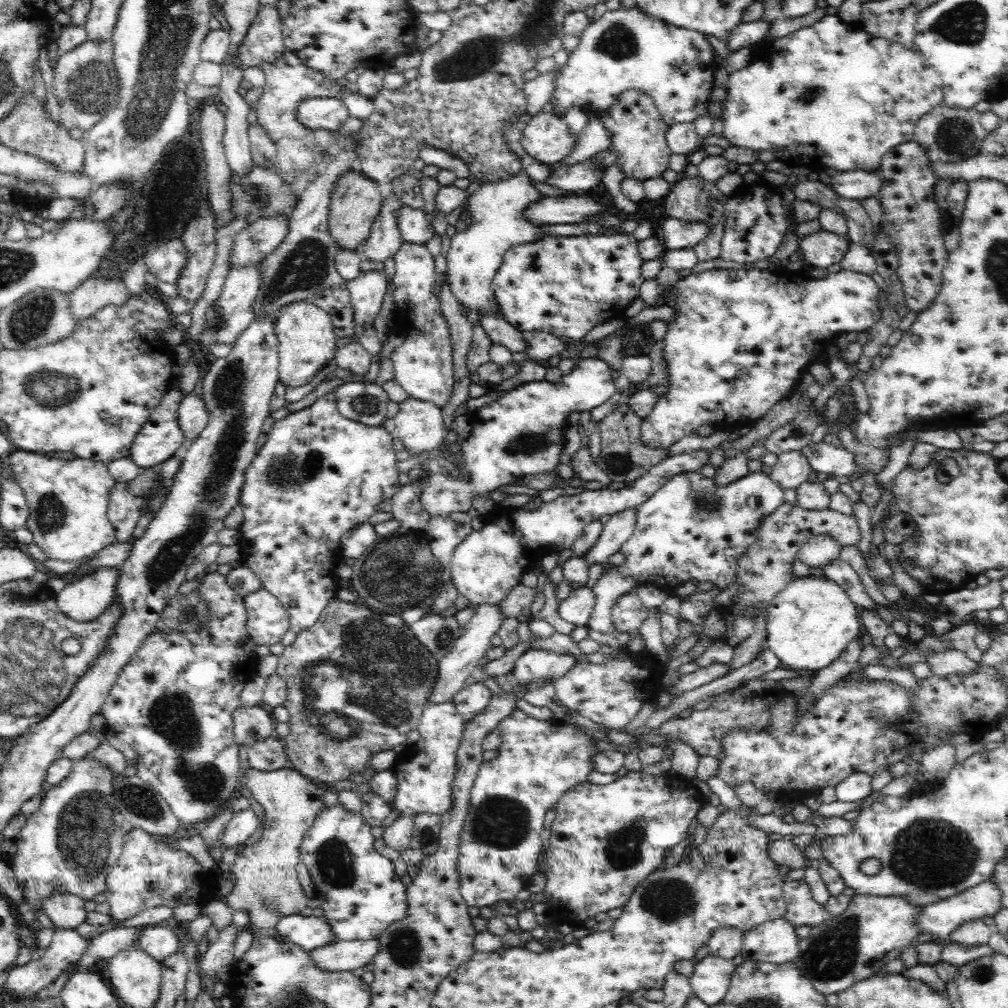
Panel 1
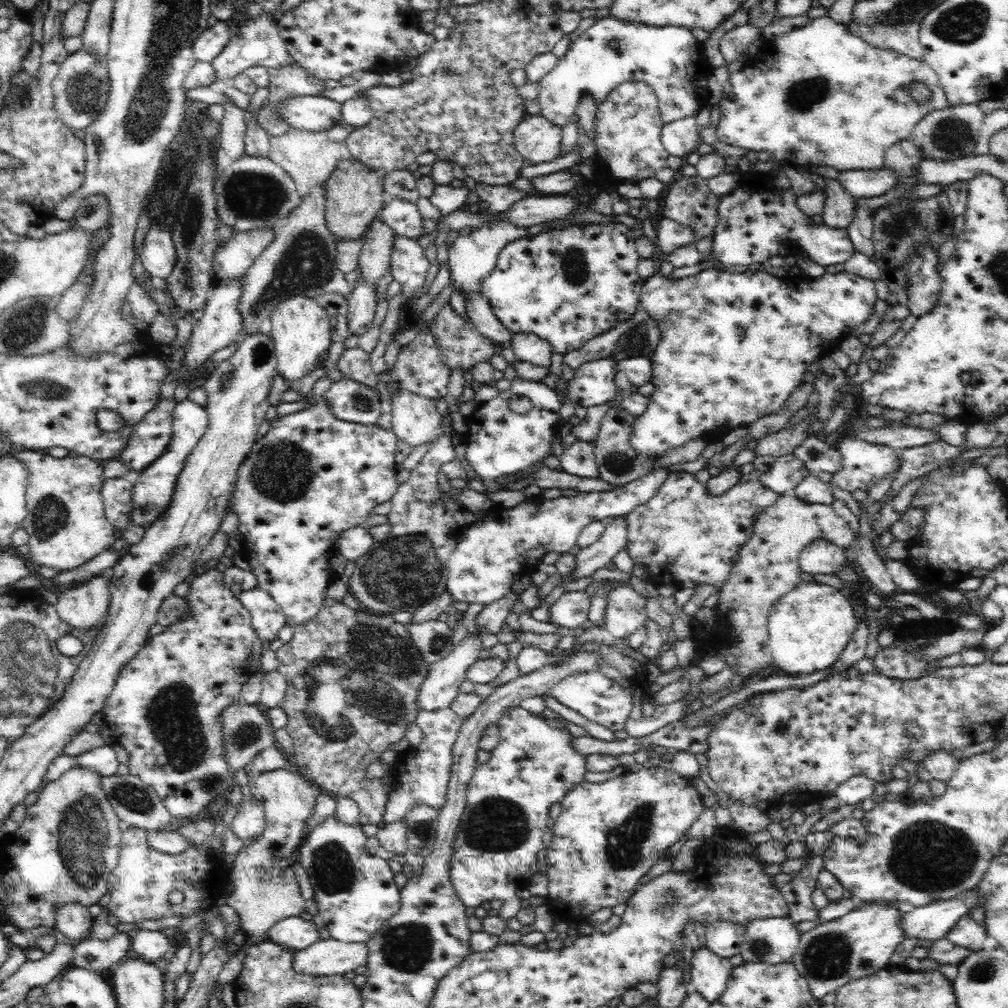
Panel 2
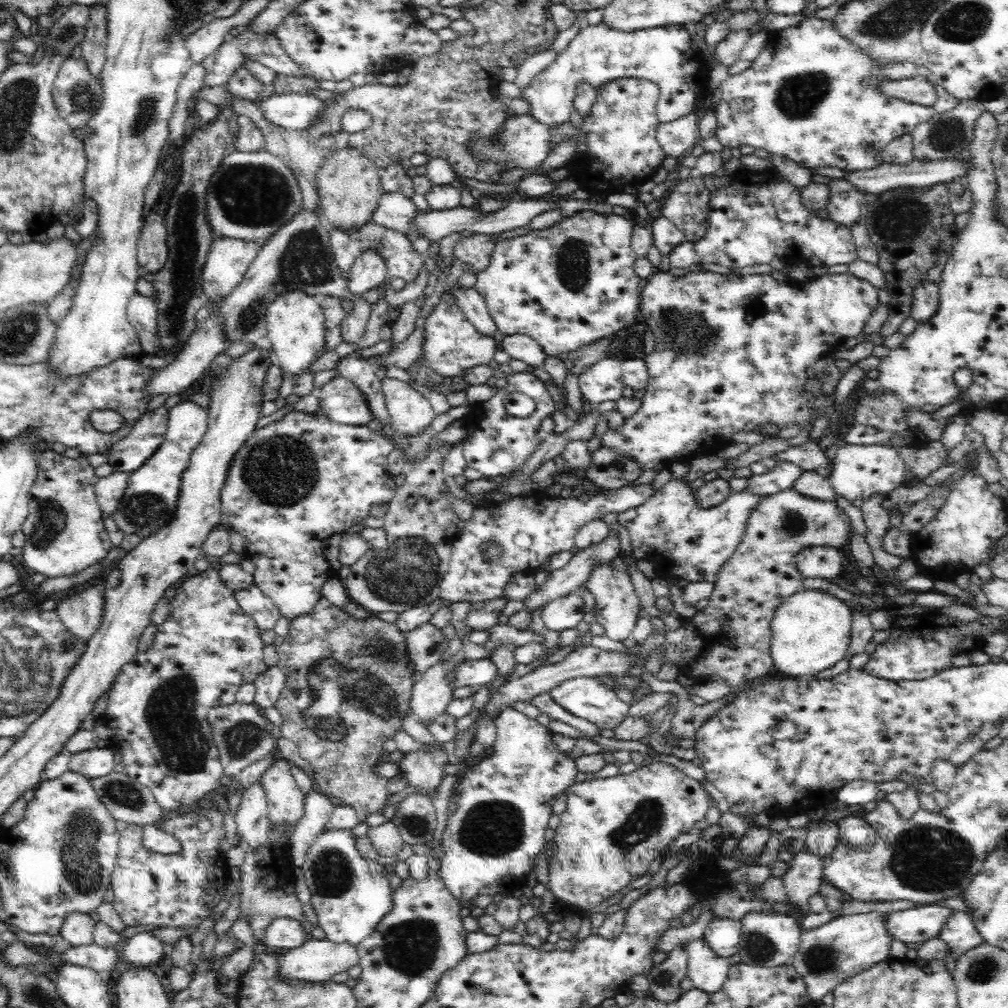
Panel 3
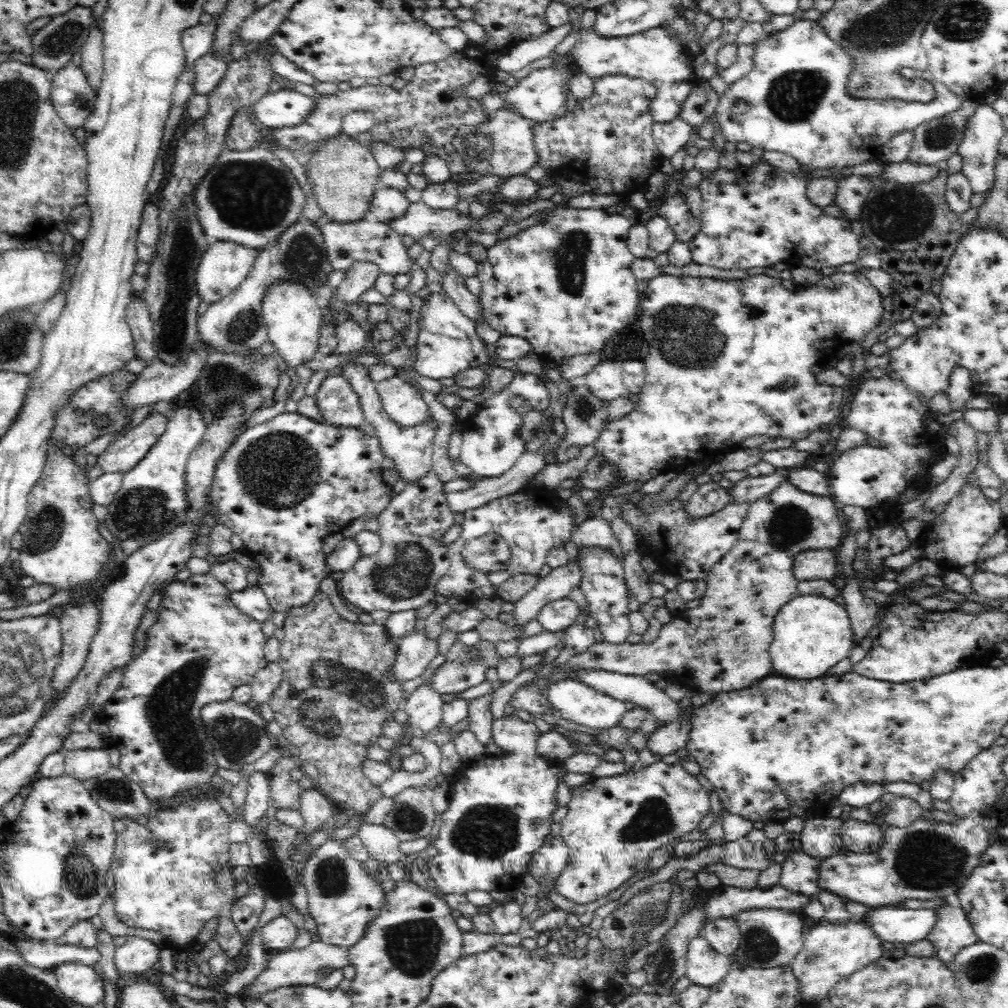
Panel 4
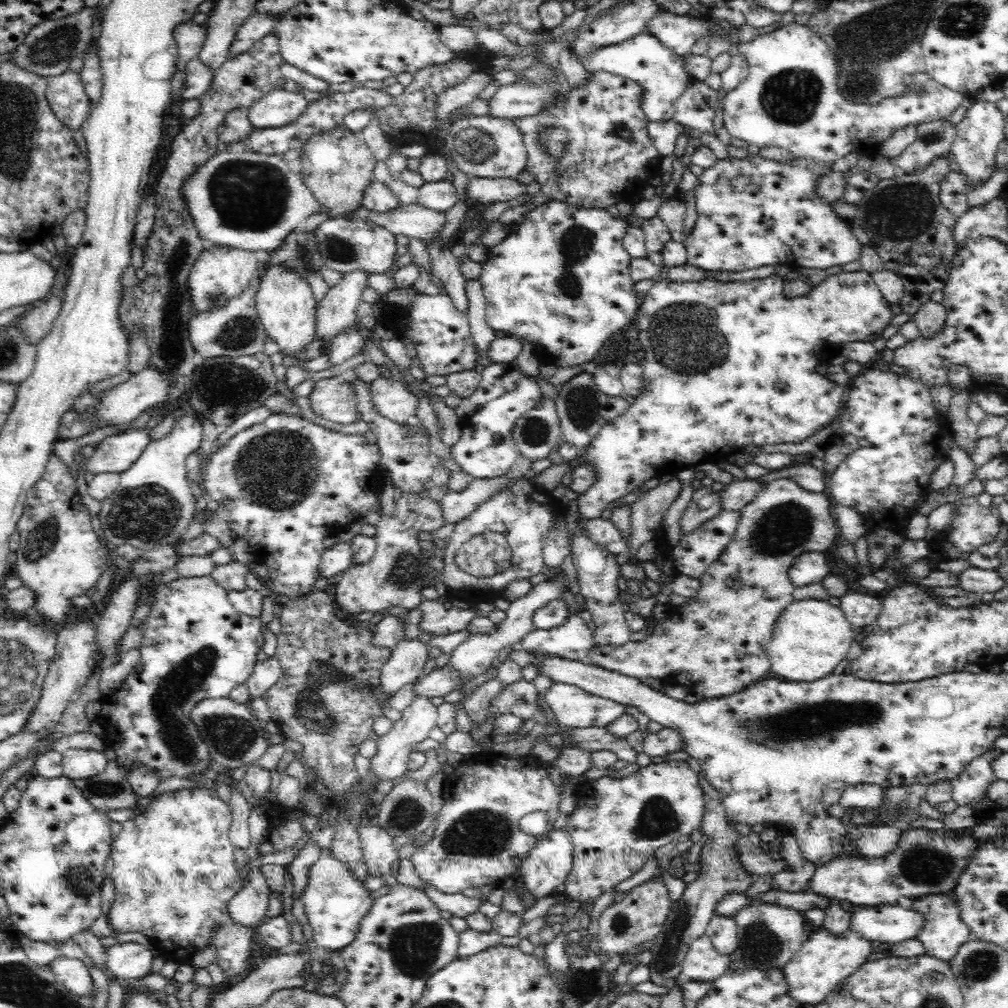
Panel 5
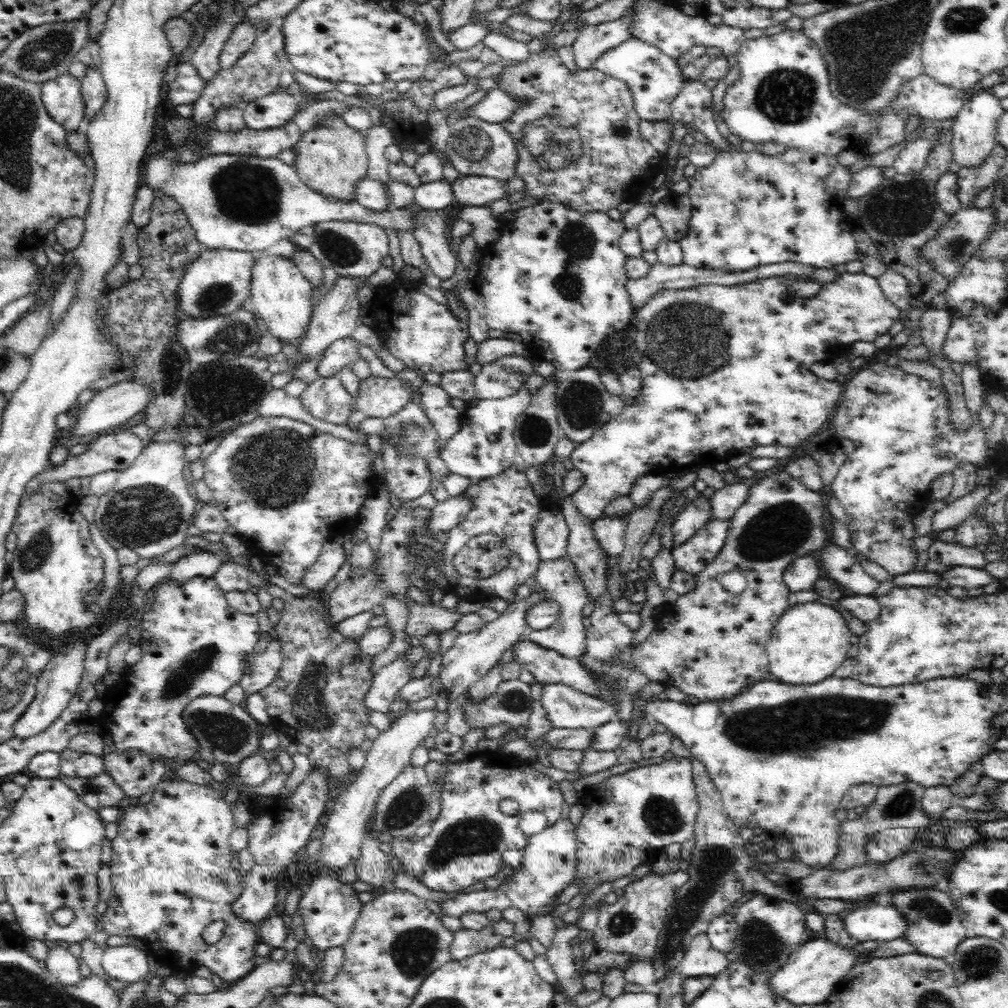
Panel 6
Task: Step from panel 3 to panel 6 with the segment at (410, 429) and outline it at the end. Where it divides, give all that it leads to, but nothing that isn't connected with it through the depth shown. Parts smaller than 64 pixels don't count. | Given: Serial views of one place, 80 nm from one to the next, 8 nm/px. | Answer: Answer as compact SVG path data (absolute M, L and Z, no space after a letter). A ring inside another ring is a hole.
M370 375L360 380L357 392L358 394L355 397L350 398L350 410L351 412L352 410L359 410L360 413L363 413L368 418L389 418L402 410L408 404L408 399L410 398L408 392L402 387L400 379L396 377L387 378Z

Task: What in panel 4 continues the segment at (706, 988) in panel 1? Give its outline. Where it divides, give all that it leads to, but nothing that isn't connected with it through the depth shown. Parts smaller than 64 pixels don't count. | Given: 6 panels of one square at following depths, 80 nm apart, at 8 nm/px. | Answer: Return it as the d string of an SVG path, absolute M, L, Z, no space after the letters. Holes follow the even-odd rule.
M701 934L688 945L684 976L692 984L712 987L726 976L731 964L729 956L718 954Z

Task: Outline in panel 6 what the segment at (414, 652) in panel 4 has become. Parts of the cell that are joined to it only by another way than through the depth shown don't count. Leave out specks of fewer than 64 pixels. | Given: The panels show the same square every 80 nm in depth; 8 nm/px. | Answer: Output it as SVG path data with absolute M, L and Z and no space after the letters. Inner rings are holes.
M400 655L372 676L370 688L362 700L372 715L394 718L394 713L388 711L388 706L394 702L398 690L410 680L412 667L404 661L404 655Z

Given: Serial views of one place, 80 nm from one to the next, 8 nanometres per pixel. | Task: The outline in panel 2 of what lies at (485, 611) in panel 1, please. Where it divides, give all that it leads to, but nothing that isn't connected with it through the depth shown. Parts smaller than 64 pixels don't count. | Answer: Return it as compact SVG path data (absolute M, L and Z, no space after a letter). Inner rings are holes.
M483 631L464 638L446 658L429 666L422 684L418 686L416 705L419 711L435 711L450 706L464 682L466 668L478 659L480 633Z

